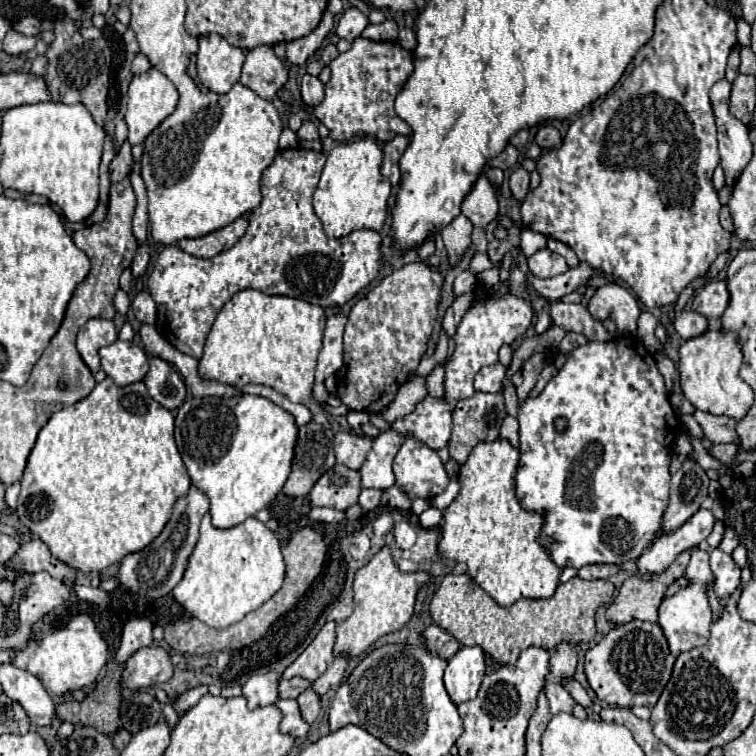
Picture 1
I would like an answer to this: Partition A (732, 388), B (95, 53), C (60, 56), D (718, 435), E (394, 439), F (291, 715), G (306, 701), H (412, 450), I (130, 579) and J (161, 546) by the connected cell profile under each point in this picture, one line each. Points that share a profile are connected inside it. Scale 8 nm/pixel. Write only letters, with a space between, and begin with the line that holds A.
A
B C
D
E
F
G
H
I J

